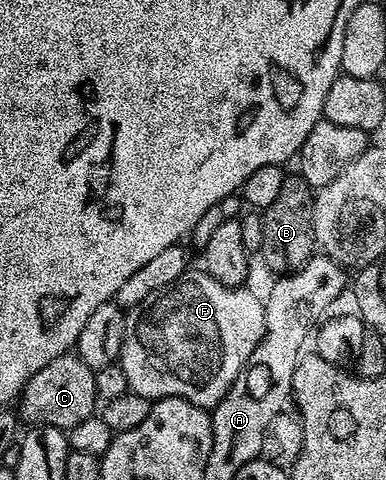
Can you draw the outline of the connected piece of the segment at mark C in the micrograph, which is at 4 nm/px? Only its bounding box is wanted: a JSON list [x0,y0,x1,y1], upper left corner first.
[19,352,99,431]

